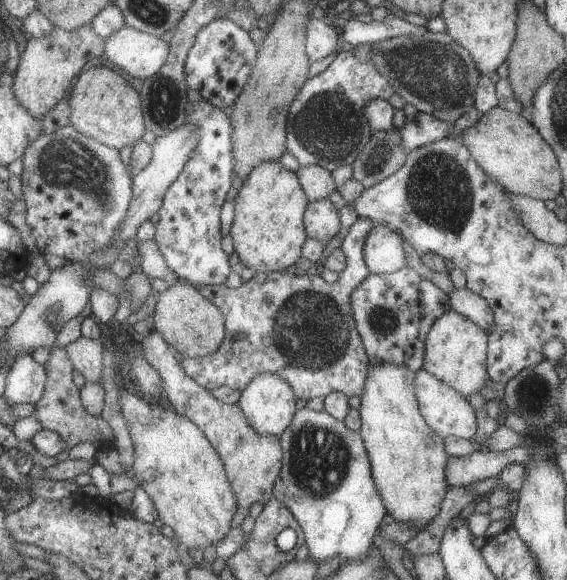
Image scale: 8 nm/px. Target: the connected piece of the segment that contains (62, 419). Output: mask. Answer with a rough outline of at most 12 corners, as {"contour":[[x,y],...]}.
{"contour":[[53,347],[33,414],[69,448],[116,449],[112,424],[85,408],[66,348]]}

